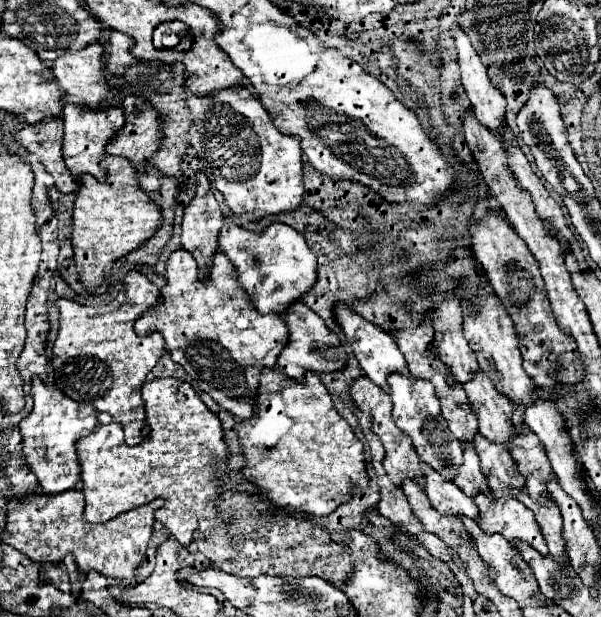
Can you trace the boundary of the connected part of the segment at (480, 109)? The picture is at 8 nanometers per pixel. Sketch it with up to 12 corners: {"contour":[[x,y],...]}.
{"contour":[[460,26],[456,46],[462,86],[482,124],[498,132],[506,100],[492,86]]}

